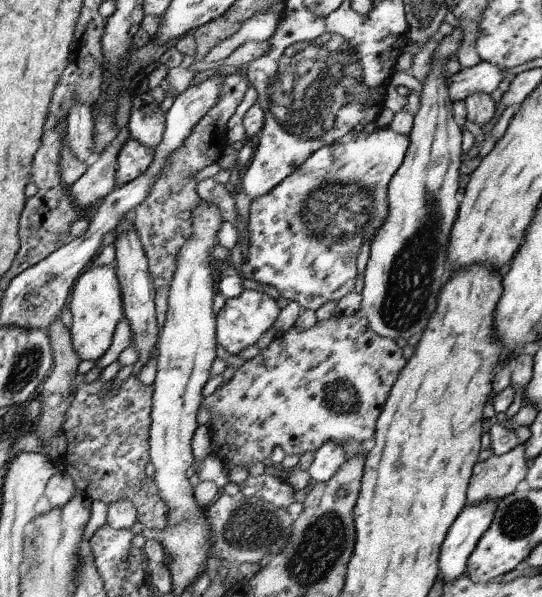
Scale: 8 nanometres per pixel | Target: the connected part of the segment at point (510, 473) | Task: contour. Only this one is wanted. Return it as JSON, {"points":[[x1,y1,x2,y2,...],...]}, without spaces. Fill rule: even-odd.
{"points":[[522,443,509,453,500,456,493,454,478,461,469,482,467,504,479,505,486,500,498,502,512,494,526,476,526,461]]}

